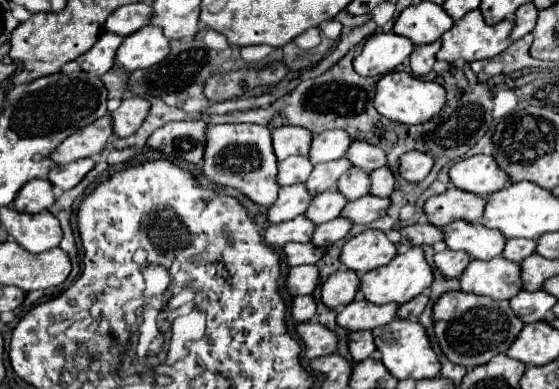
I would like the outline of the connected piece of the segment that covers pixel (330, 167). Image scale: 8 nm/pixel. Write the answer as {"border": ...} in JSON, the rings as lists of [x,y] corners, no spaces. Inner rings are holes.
{"border":[[[342,157],[342,159],[336,159],[336,161],[330,161],[330,163],[320,163],[314,167],[312,175],[308,177],[306,185],[308,185],[308,191],[312,195],[318,195],[318,193],[324,193],[324,191],[330,191],[330,189],[336,189],[336,181],[340,179],[342,173],[346,173],[346,169],[350,169],[352,163]]]}

